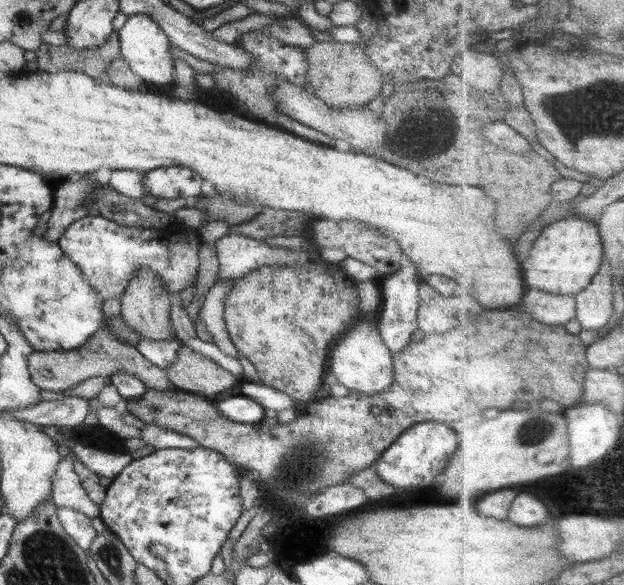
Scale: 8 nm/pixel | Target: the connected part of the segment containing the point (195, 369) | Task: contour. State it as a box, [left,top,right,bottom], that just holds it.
[166,344,242,398]

